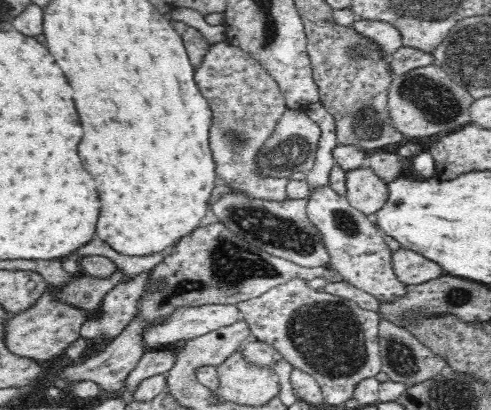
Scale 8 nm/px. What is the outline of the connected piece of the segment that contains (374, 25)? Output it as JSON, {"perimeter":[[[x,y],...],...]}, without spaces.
{"perimeter":[[[359,19],[351,25],[356,30],[356,35],[372,39],[382,47],[384,57],[392,56],[394,51],[404,46],[402,33],[394,24],[383,22],[382,20],[364,20]]]}

